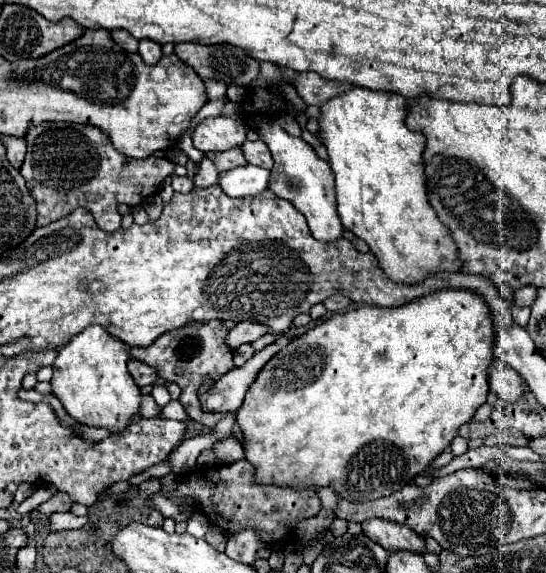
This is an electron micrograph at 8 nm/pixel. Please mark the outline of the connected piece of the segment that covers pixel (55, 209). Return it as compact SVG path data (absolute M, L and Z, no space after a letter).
M48 121L40 125L30 123L24 139L28 143L28 153L20 173L36 201L36 227L46 227L82 205L92 213L100 229L116 231L122 221L116 203L142 203L146 197L156 193L160 189L158 185L162 185L162 181L174 171L174 163L168 159L164 165L164 159L158 157L132 159L122 155L114 149L110 139L92 125L66 121Z

